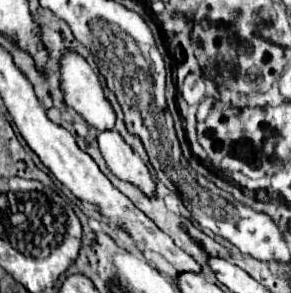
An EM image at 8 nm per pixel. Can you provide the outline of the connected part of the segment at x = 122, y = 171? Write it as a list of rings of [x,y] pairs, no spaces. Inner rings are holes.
[[[116,130],[100,132],[98,146],[106,164],[110,164],[110,172],[114,176],[124,182],[130,182],[146,196],[156,196],[156,182],[152,180],[146,164],[140,160],[140,156],[134,154],[134,150],[124,142],[124,138]]]

